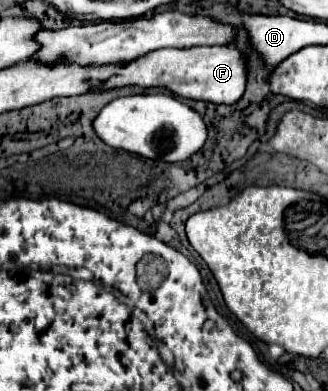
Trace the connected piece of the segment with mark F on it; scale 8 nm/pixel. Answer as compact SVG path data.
M193 46L193 48L163 48L149 52L123 68L115 70L103 84L93 82L95 92L107 92L123 86L167 88L171 94L191 100L207 100L213 104L233 104L245 92L245 64L241 52L229 46Z

